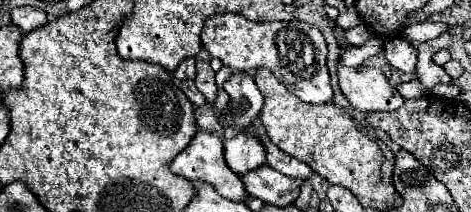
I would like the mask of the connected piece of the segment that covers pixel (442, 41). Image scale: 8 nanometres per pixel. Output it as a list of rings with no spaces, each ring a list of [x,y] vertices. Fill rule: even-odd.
[[[442,33],[440,37],[436,37],[428,43],[416,45],[416,51],[418,51],[418,79],[428,89],[432,89],[438,83],[446,83],[446,85],[452,83],[452,79],[446,75],[444,67],[438,67],[438,65],[432,63],[432,55],[436,51],[440,51],[442,47],[446,47],[448,43],[450,43],[450,33]]]

